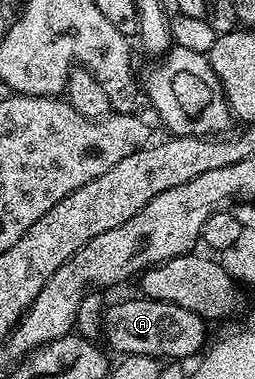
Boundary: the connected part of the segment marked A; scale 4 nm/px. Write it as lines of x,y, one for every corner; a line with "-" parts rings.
144,296
136,297
125,298
114,306
112,303
106,309
103,338
109,341
110,351
118,350
118,355
121,356
134,354
162,360
185,360
181,358
196,359
206,349
206,319
187,308
179,308
179,304
167,304

